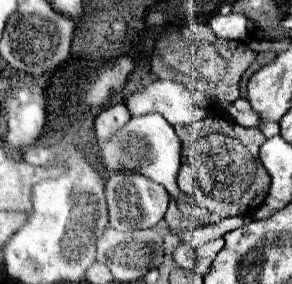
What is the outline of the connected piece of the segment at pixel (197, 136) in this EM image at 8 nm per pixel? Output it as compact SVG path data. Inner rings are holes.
M209 112L203 120L177 126L175 132L183 142L177 184L185 194L195 198L197 206L213 214L213 224L229 216L249 216L263 204L271 176L259 160L259 148L267 140L259 128L243 128L225 120L219 112Z

